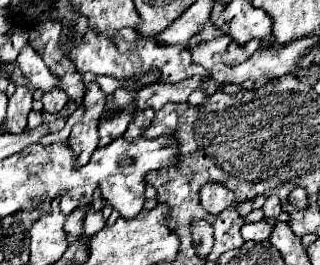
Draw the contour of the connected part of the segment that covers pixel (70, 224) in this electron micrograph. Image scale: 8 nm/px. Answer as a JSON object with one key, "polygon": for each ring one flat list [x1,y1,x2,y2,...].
{"polygon":[[79,206,75,208,67,220,65,220,65,226,63,226,63,232,67,236,73,236,73,238,83,238,83,220,85,220,85,212,89,210,89,206]]}

